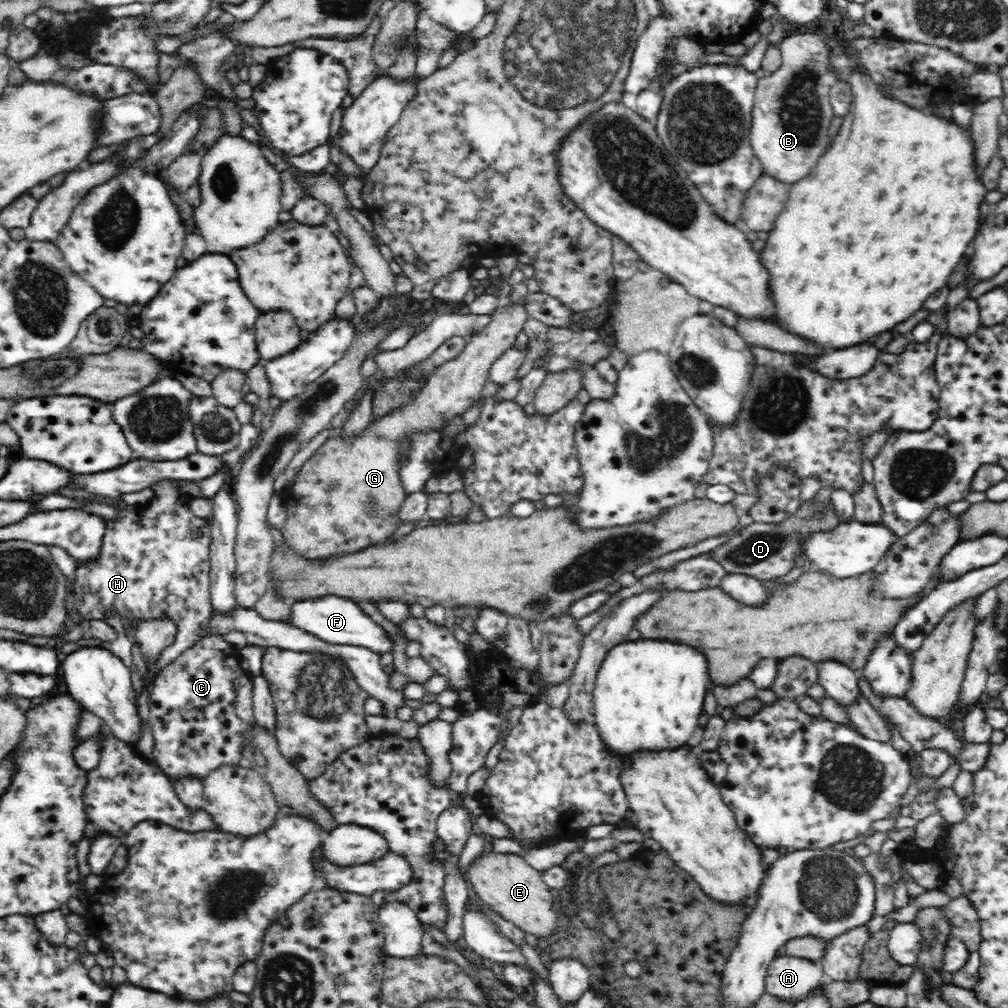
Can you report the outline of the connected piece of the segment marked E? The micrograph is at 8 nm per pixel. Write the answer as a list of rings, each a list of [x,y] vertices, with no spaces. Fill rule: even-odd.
[[[510,852],[481,854],[468,866],[467,874],[476,896],[524,933],[539,939],[554,934],[554,928],[558,928],[560,915],[555,912],[550,888],[543,881],[542,873],[535,870],[522,856]]]

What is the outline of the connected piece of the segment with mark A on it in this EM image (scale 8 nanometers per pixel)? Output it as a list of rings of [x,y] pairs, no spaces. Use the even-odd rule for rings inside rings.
[[[780,952],[767,968],[765,992],[788,1003],[797,1003],[824,979],[818,962]]]

